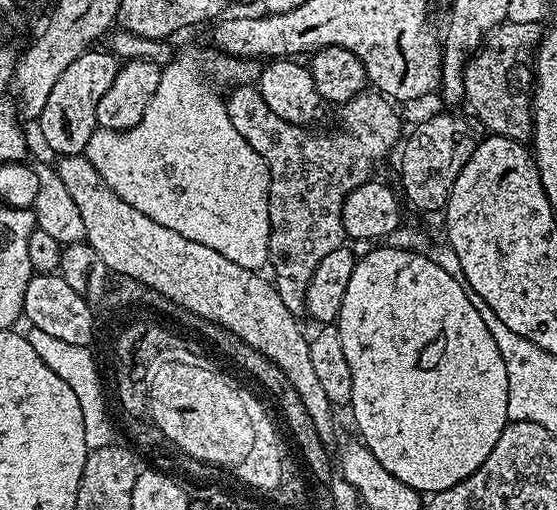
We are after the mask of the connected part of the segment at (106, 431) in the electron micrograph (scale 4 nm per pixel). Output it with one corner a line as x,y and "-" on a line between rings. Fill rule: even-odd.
31,328
26,331
25,337
29,344
33,344
33,352
41,356
69,388
77,396
77,404
81,404
81,420
85,420
85,444
88,448
105,448
108,445
111,434
111,414
107,411
107,398
103,395
103,382
99,379
99,370
95,367
95,358
88,347
77,344
65,344
65,340
57,340
57,336
48,336
47,333

